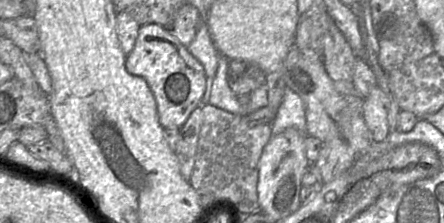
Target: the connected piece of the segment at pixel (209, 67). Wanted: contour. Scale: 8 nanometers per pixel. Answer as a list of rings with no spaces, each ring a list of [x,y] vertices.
[[[205,18],[198,28],[194,40],[190,43],[188,49],[191,54],[203,65],[206,75],[206,92],[210,94],[213,88],[213,82],[218,70],[219,53],[212,41],[209,28]]]

